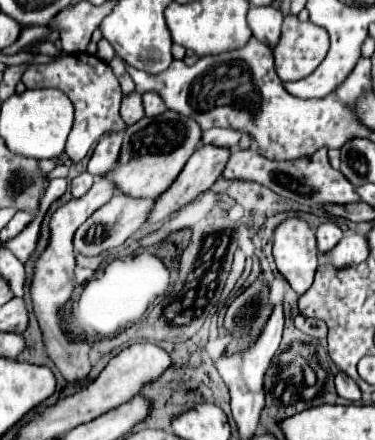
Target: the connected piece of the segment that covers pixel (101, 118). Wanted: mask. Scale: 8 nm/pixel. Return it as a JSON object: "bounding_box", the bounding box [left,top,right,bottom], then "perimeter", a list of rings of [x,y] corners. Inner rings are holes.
{"bounding_box":[26,52,126,162],"perimeter":[[[78,52],[60,56],[58,60],[52,60],[48,64],[40,64],[38,68],[34,68],[34,72],[26,74],[26,88],[58,88],[66,92],[72,100],[76,108],[76,120],[66,142],[66,154],[72,162],[80,162],[88,154],[88,150],[100,140],[100,136],[126,130],[126,124],[118,112],[122,100],[120,82],[114,76],[112,68],[98,56]]]}

